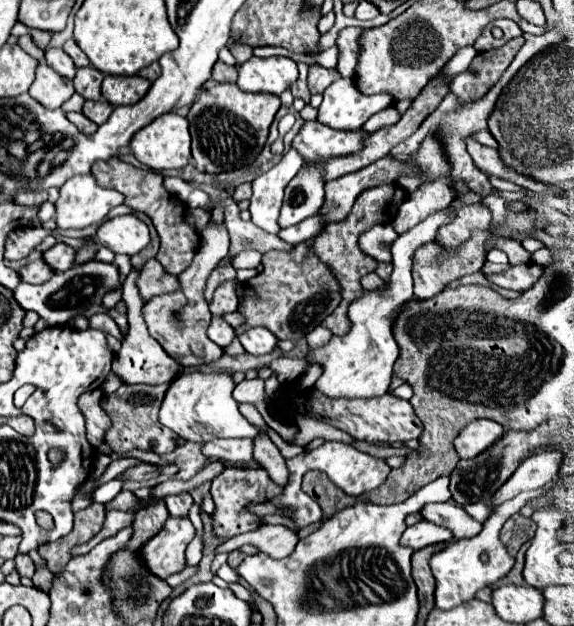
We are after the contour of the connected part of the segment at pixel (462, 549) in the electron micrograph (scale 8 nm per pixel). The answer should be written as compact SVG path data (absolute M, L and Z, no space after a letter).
M554 481L546 484L544 487L538 489L538 491L528 491L528 493L520 493L516 495L514 499L502 503L492 515L490 519L486 521L484 529L480 531L480 535L472 537L472 539L464 539L464 541L458 541L458 543L450 543L446 549L442 549L440 553L434 553L432 559L430 559L430 567L432 567L432 573L434 573L434 579L436 579L436 593L434 593L434 599L436 599L436 607L438 609L452 609L454 605L460 605L464 601L470 601L474 599L476 591L480 591L482 587L488 587L496 581L500 581L502 577L506 577L510 573L510 569L514 567L514 559L508 555L506 547L500 543L498 539L498 531L500 527L504 525L504 521L518 513L530 499L534 499L536 495L543 495L554 485Z

